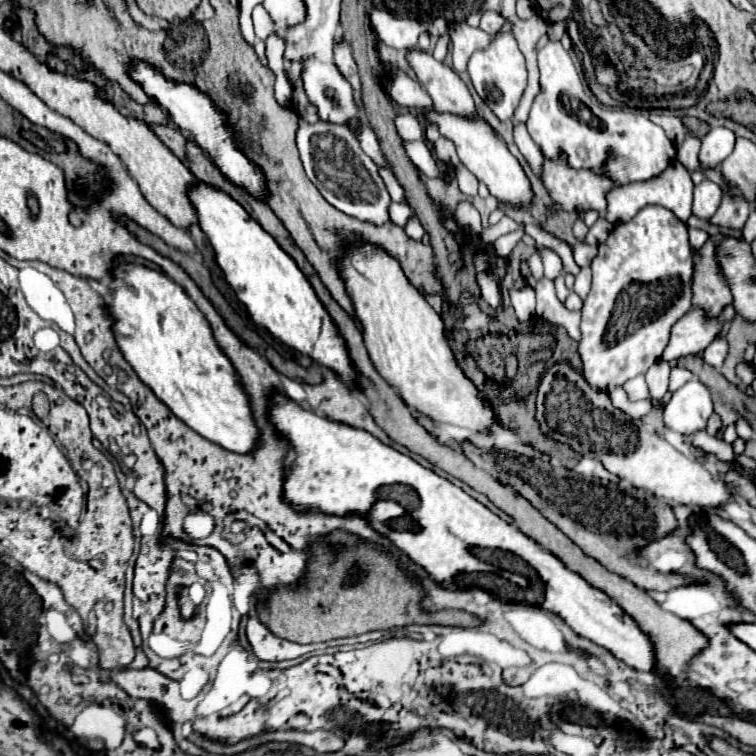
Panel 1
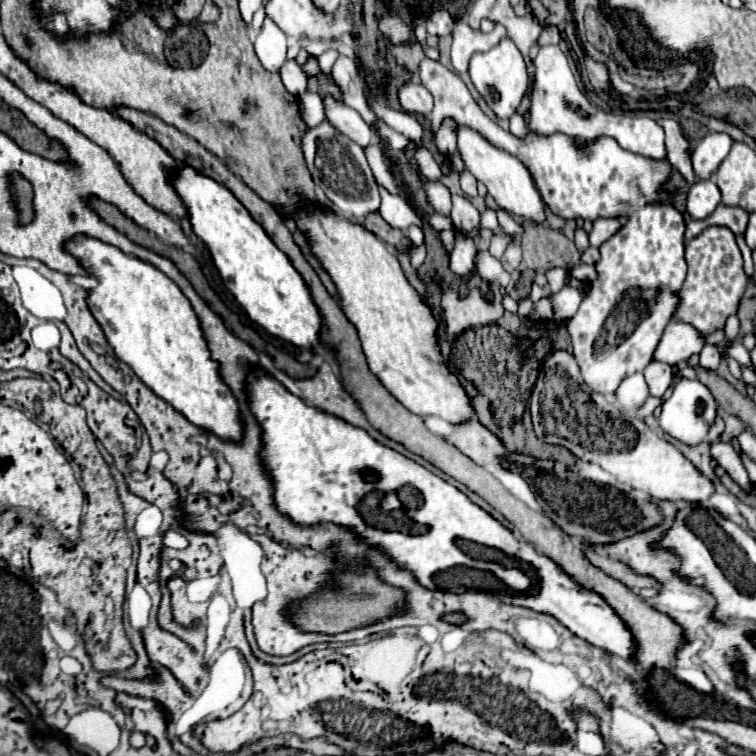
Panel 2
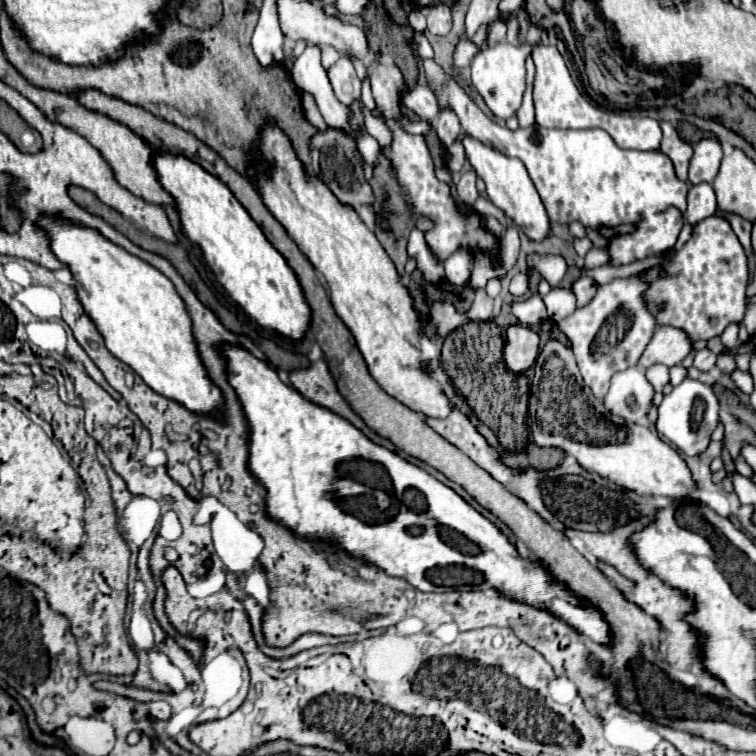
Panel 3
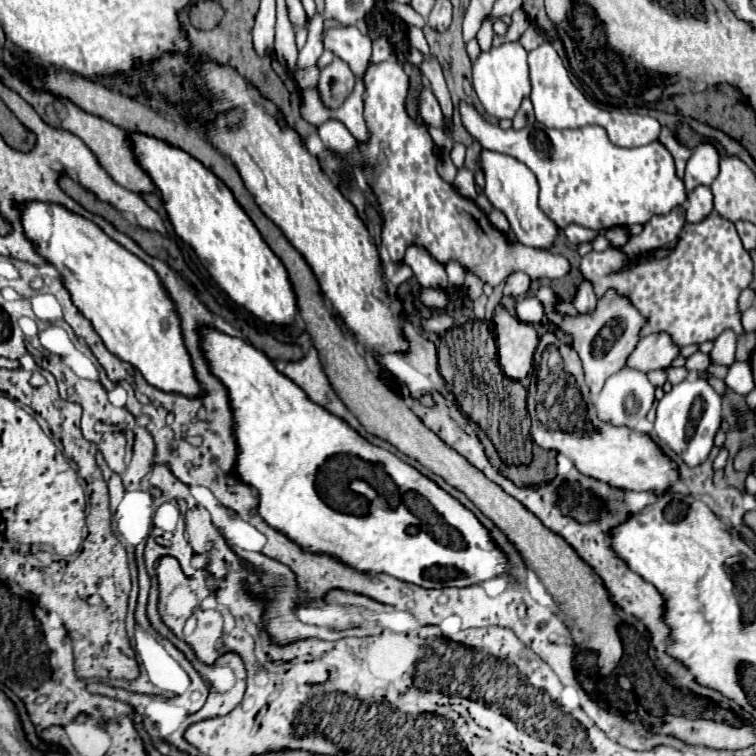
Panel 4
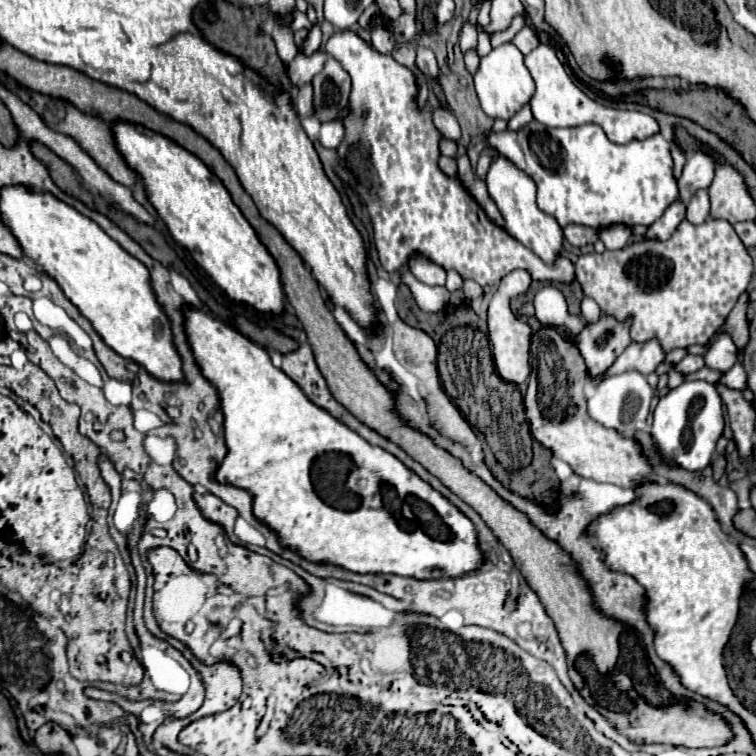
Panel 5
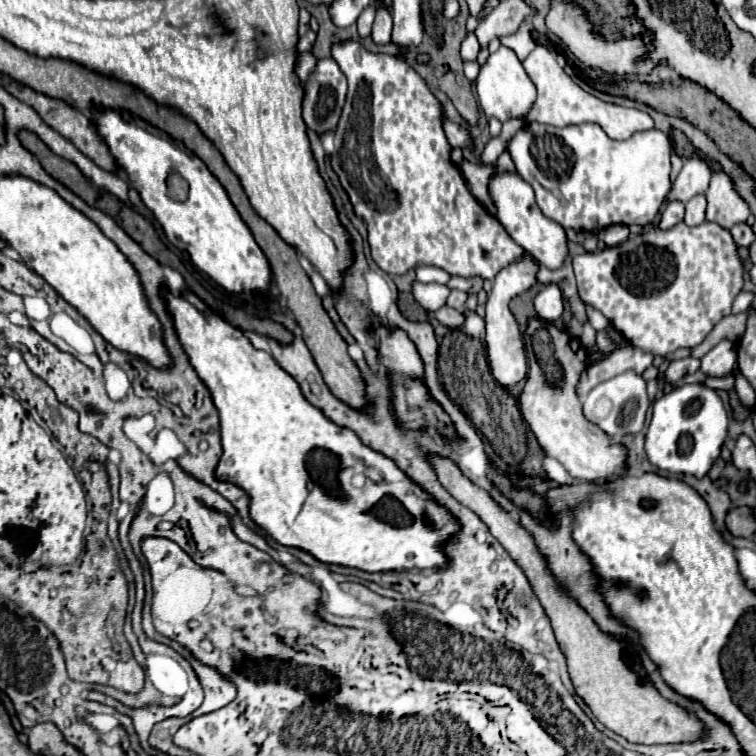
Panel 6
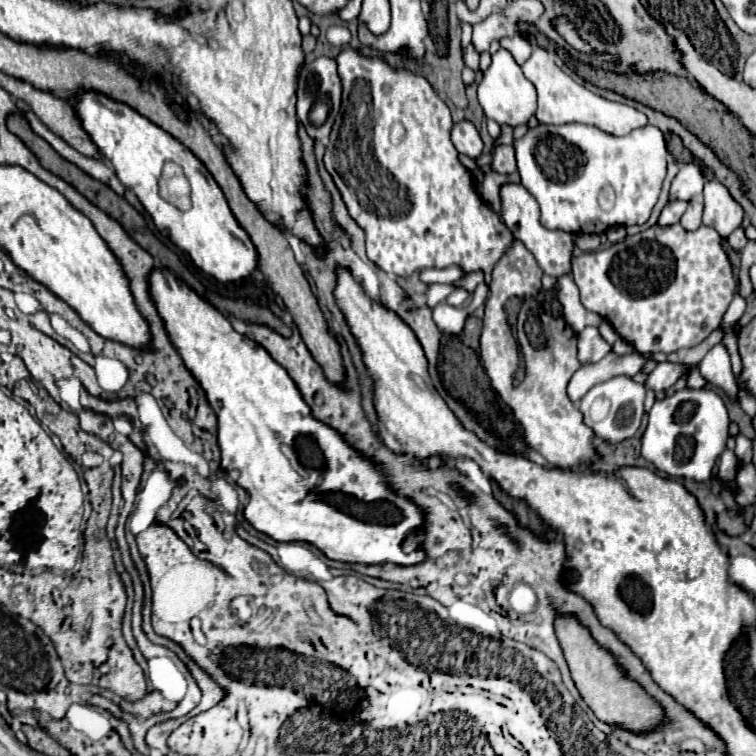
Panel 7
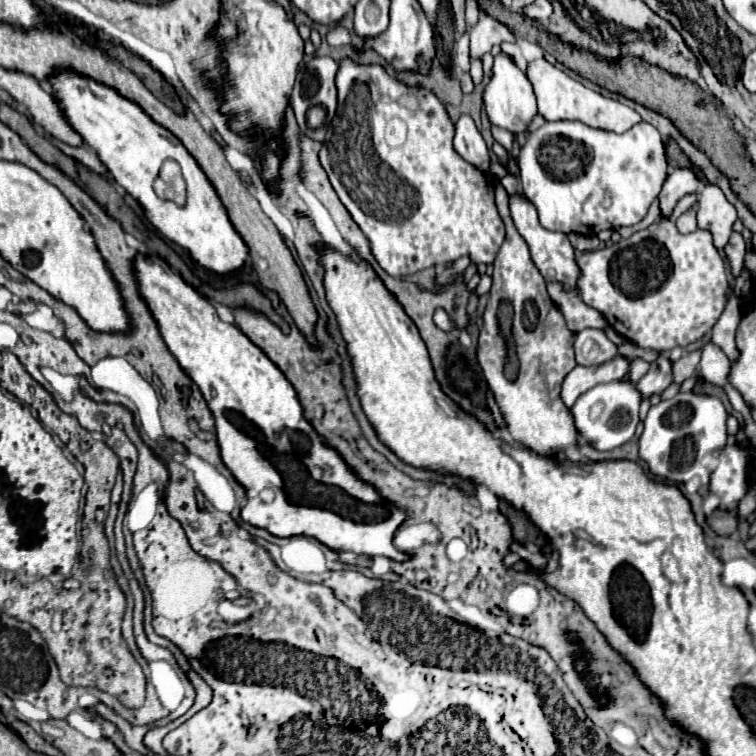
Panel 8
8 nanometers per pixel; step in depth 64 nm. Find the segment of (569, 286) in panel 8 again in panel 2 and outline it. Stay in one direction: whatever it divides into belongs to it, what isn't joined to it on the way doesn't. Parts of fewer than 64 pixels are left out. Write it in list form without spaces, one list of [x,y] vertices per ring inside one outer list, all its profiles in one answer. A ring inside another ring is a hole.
[[[464,126],[458,128],[458,150],[462,154],[466,168],[476,176],[476,180],[486,184],[488,194],[496,200],[496,204],[500,208],[504,208],[516,216],[524,216],[532,224],[544,222],[546,214],[544,214],[542,196],[536,190],[530,172],[524,168],[524,164],[518,158],[508,156],[508,152],[498,150],[496,146],[488,144],[488,140],[484,140],[478,132],[472,132],[470,128],[464,128]]]

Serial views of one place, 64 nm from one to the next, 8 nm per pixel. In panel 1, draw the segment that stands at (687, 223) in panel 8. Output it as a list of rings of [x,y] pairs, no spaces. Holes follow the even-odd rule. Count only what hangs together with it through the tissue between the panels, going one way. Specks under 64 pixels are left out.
[[[704,178],[698,186],[694,186],[692,214],[694,214],[696,218],[702,218],[702,220],[712,218],[712,214],[714,214],[714,212],[718,210],[718,206],[720,206],[722,196],[724,196],[722,188],[720,188],[716,182]]]

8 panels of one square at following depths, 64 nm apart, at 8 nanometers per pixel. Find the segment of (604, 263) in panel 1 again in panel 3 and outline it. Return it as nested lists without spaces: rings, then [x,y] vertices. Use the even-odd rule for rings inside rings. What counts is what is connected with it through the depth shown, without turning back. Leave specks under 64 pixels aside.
[[[668,208],[668,212],[644,216],[644,220],[636,224],[636,230],[632,234],[618,234],[610,240],[610,266],[630,264],[650,254],[666,252],[676,244],[682,226],[684,218],[678,208]],[[638,276],[616,278],[608,284],[598,286],[598,292],[588,306],[576,308],[574,314],[562,318],[558,324],[558,328],[568,336],[580,374],[596,398],[602,398],[604,392],[608,392],[610,378],[616,372],[636,366],[644,344],[648,344],[652,338],[656,320],[644,306],[644,290],[646,284]]]

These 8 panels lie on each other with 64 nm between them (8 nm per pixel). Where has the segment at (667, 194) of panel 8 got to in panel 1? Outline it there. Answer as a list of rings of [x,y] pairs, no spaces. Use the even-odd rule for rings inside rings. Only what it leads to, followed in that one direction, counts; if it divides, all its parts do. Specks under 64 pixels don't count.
[[[712,128],[704,138],[698,152],[700,168],[718,168],[718,164],[732,152],[736,136],[728,128]]]

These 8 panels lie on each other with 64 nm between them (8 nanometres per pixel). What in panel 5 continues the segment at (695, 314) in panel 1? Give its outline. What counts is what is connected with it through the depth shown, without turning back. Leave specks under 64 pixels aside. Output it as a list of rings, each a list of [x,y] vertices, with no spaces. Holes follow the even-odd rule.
[[[650,340],[648,344],[636,344],[632,342],[616,360],[614,364],[604,370],[602,378],[614,376],[614,374],[622,374],[626,370],[638,370],[642,374],[652,374],[654,368],[664,360],[664,350],[660,348],[660,344],[656,344],[656,340]]]

